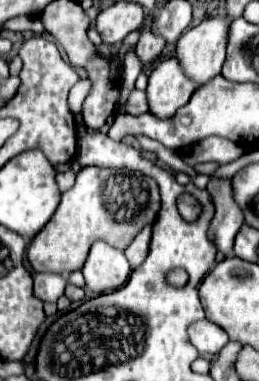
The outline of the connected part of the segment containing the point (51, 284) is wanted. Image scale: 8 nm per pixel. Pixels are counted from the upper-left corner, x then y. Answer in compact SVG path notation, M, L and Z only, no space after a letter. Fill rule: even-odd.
M38 273L34 275L34 297L40 301L56 303L64 295L66 277L56 273Z

